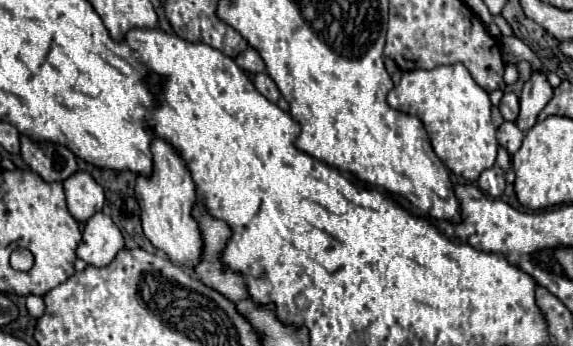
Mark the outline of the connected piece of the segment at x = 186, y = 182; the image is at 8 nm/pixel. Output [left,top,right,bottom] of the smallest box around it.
[135,139,203,271]

